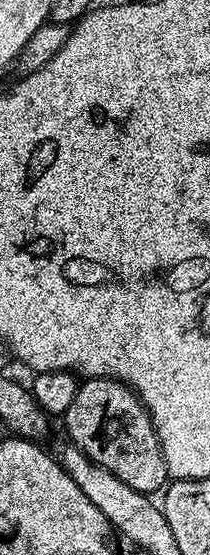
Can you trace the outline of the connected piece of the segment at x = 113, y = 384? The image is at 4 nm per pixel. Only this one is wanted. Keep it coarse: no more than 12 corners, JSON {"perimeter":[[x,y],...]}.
{"perimeter":[[115,378],[81,381],[71,445],[130,488],[169,481],[152,417]]}

